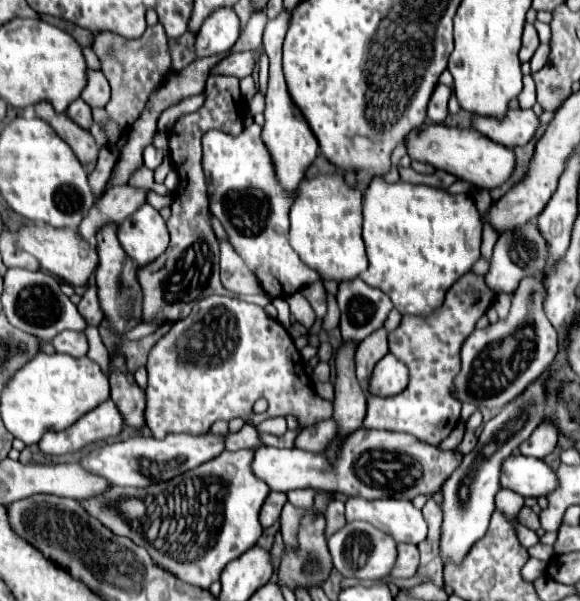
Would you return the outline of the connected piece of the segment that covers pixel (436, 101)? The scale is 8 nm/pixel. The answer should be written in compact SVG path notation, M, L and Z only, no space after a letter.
M439 84L429 100L429 110L427 110L427 116L431 122L435 124L441 124L447 116L447 102L451 98L451 88L445 86L445 84Z

